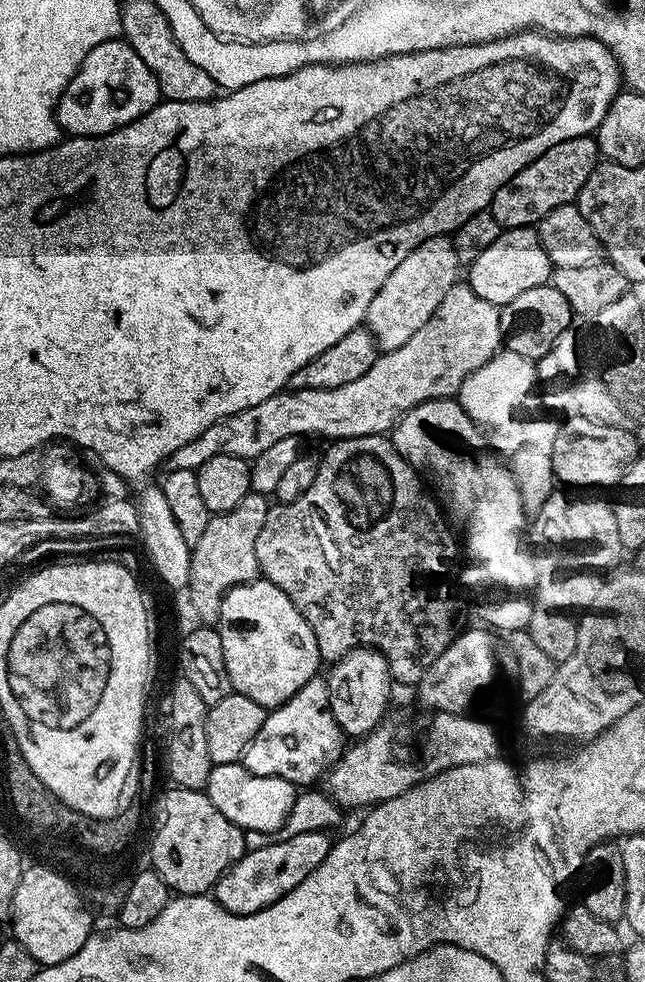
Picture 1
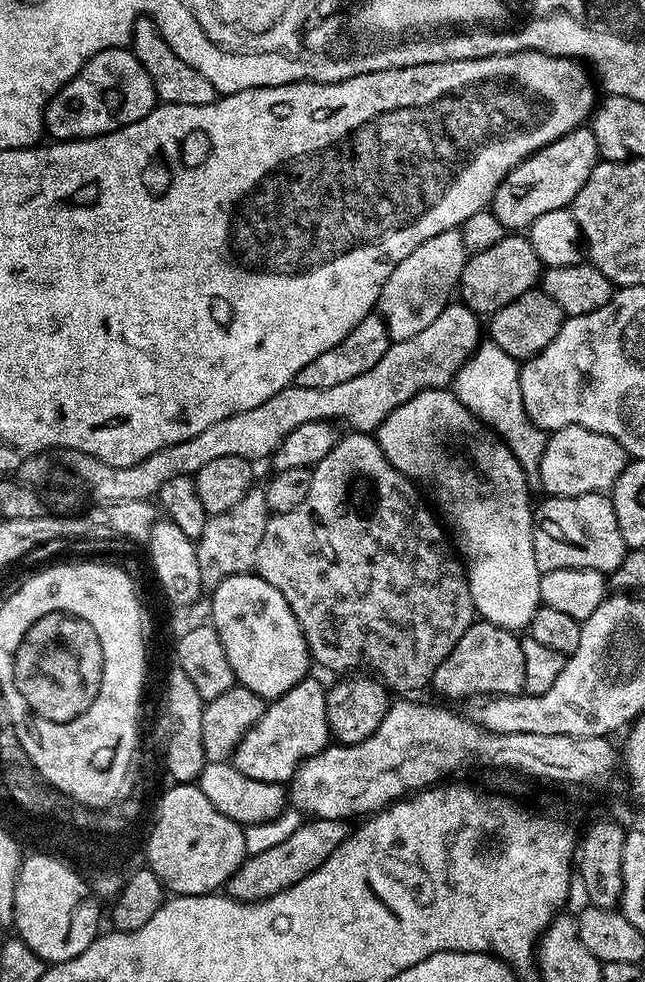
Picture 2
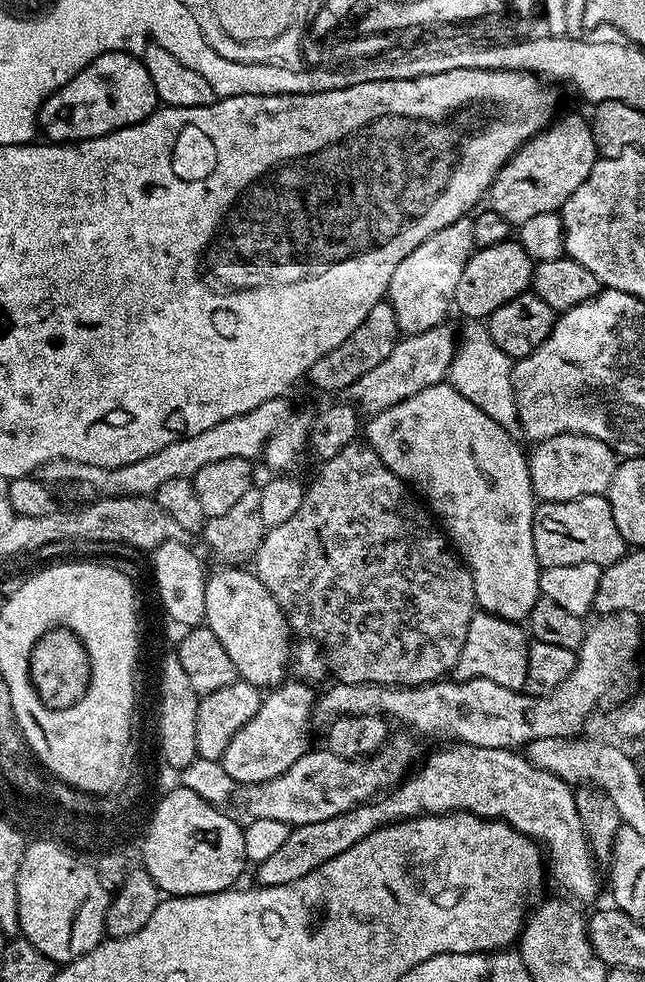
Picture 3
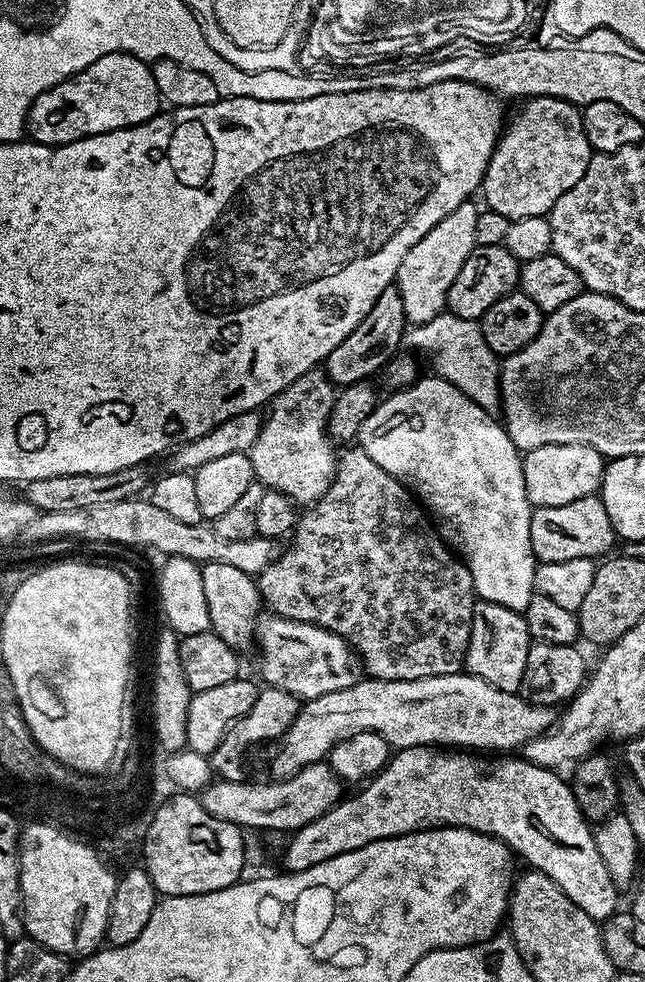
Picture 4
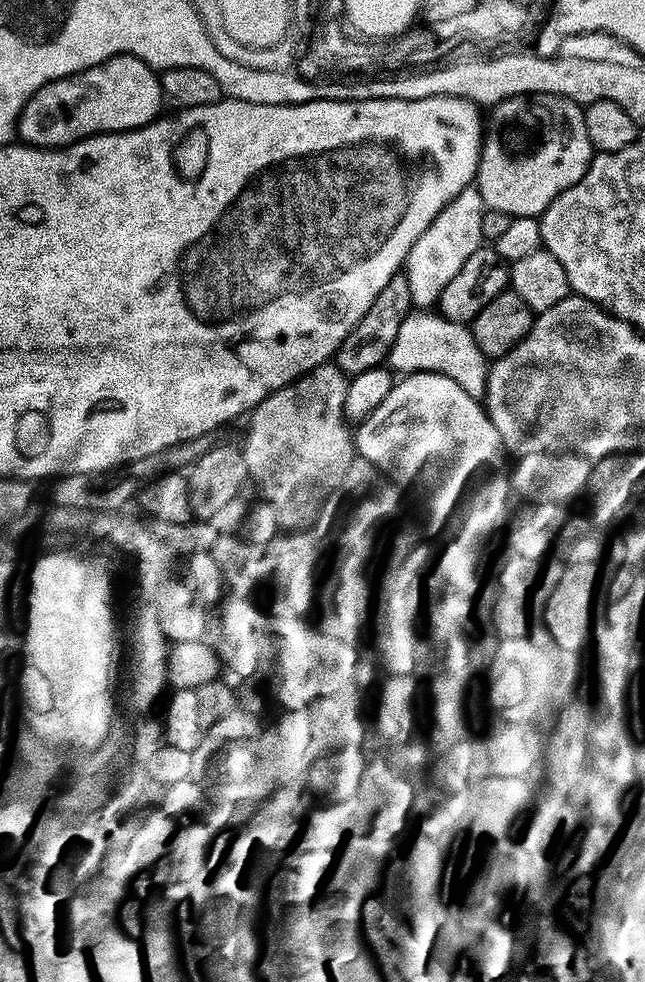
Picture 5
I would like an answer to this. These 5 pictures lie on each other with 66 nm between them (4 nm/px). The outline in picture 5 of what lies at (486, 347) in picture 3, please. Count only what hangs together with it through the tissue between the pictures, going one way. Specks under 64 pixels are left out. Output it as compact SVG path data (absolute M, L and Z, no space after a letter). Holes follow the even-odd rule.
M416 310L402 322L386 364L396 374L437 372L446 378L454 378L466 394L480 398L488 381L490 360L472 337L469 325L450 322L432 310Z

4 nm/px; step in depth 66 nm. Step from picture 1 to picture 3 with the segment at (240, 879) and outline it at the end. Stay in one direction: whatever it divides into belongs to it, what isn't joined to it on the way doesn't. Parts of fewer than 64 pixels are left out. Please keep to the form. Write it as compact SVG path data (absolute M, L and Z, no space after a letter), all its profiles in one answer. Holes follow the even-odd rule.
M459 742L430 753L424 765L418 768L404 776L391 790L337 817L293 827L285 844L271 849L265 855L268 857L257 866L255 883L269 888L298 882L298 878L306 878L306 874L338 858L338 854L346 854L350 846L362 842L362 838L385 824L397 824L400 820L425 814L472 812L485 820L503 820L515 832L539 842L546 853L547 871L548 868L552 871L553 878L569 892L565 893L573 901L595 898L600 888L600 880L596 877L598 864L578 818L573 785L532 765L528 757L519 751Z

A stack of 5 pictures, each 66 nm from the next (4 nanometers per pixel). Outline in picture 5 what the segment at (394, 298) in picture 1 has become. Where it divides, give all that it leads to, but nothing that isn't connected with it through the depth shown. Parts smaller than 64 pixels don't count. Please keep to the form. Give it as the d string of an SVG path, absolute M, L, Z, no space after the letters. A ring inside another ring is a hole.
M469 186L462 190L446 205L426 226L426 230L410 246L410 254L404 259L403 275L410 282L410 298L413 305L420 310L432 310L439 305L442 290L454 279L454 274L462 270L462 262L470 258L481 248L484 235L482 234L482 218L485 214L484 199L479 190Z

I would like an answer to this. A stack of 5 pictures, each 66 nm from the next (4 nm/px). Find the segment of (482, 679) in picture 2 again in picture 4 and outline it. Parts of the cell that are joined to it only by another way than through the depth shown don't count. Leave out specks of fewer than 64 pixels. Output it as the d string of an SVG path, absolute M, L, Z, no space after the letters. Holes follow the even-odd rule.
M477 599L472 606L470 642L464 655L463 671L469 676L481 676L490 686L503 692L519 693L526 674L526 654L533 643L521 613L498 606L498 602Z

